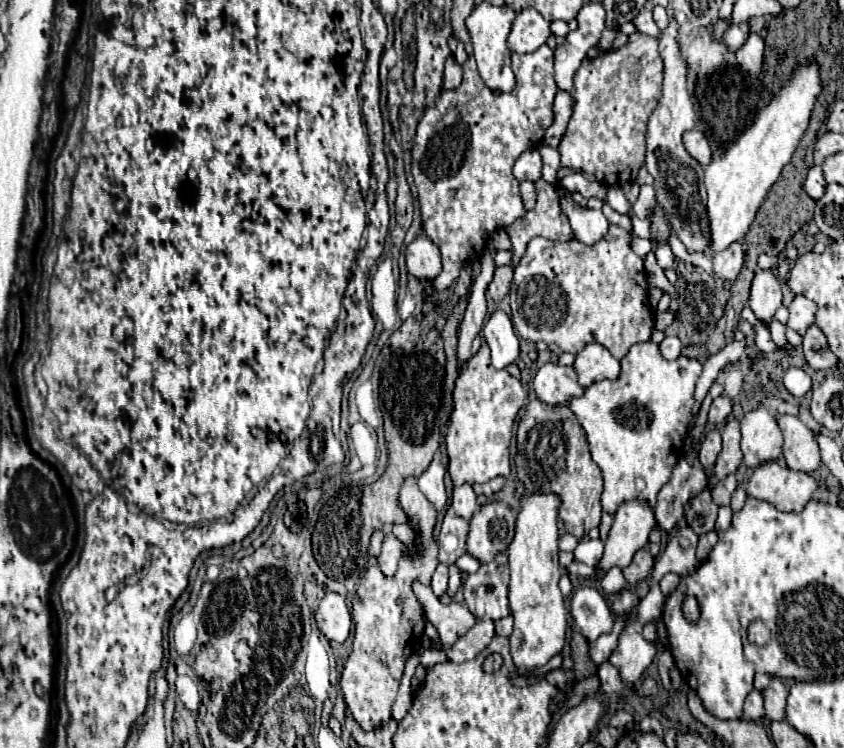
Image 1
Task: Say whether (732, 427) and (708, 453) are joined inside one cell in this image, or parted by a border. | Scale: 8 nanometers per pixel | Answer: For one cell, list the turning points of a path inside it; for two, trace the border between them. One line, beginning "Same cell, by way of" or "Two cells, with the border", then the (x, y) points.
Two cells, with the border (712, 473), (713, 468), (716, 466), (716, 461), (718, 460), (720, 451), (722, 450), (721, 429)

